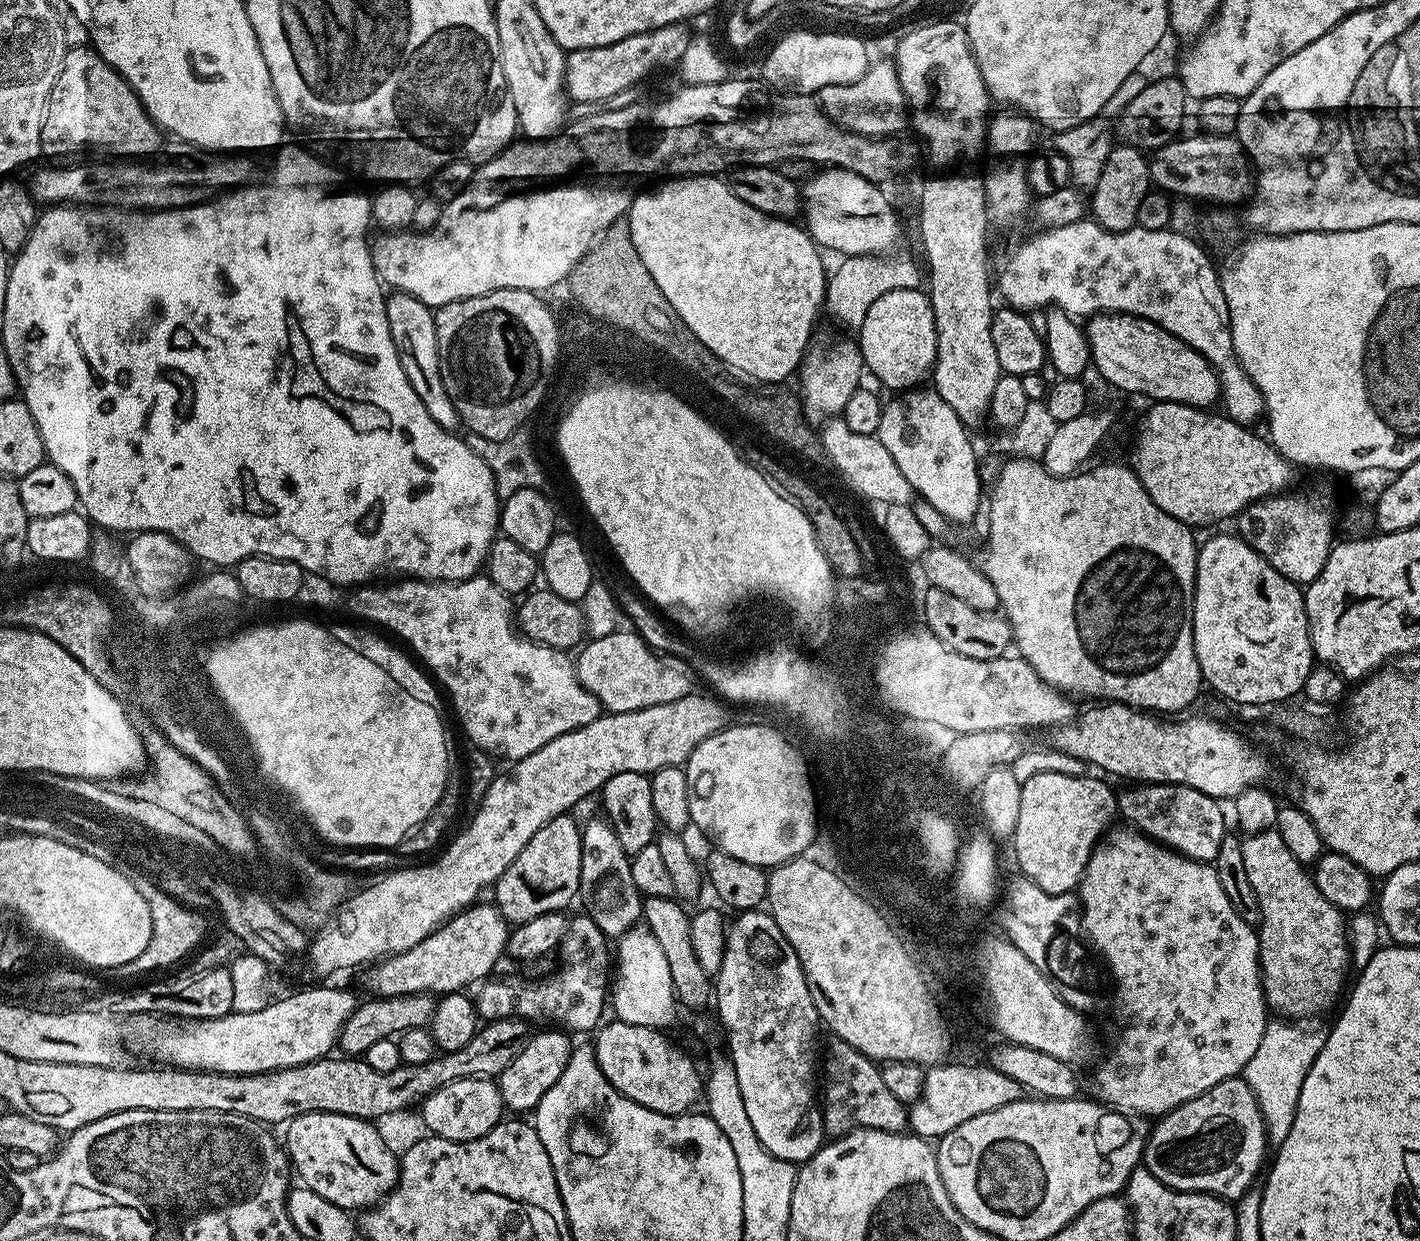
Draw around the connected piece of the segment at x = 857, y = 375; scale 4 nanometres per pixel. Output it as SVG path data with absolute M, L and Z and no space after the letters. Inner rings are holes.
M836 340L833 344L813 343L809 347L802 367L799 369L800 384L804 387L802 393L803 411L809 421L827 421L841 415L850 402L850 394L861 387L863 376L866 376L863 356L860 353L859 343L852 340Z

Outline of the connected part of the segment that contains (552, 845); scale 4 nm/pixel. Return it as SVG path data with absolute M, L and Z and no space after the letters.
M565 814L546 822L526 846L522 854L510 862L506 874L494 885L494 903L509 925L525 924L538 914L564 912L567 904L580 895L579 871L582 865L581 825Z

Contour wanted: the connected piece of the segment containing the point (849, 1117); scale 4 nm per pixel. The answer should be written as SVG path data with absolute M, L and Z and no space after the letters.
M829 1039L828 1049L822 1052L822 1111L824 1130L829 1137L844 1136L855 1128L877 1128L887 1132L904 1132L908 1128L908 1108L886 1086L883 1071L877 1061L866 1057L850 1042Z

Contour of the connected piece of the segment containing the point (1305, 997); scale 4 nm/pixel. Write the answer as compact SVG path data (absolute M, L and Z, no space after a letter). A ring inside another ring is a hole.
M1276 831L1245 835L1242 858L1254 898L1258 898L1260 981L1269 1009L1280 1018L1316 1018L1312 1016L1335 1009L1349 983L1350 945L1345 913L1322 896L1309 869L1290 854Z

